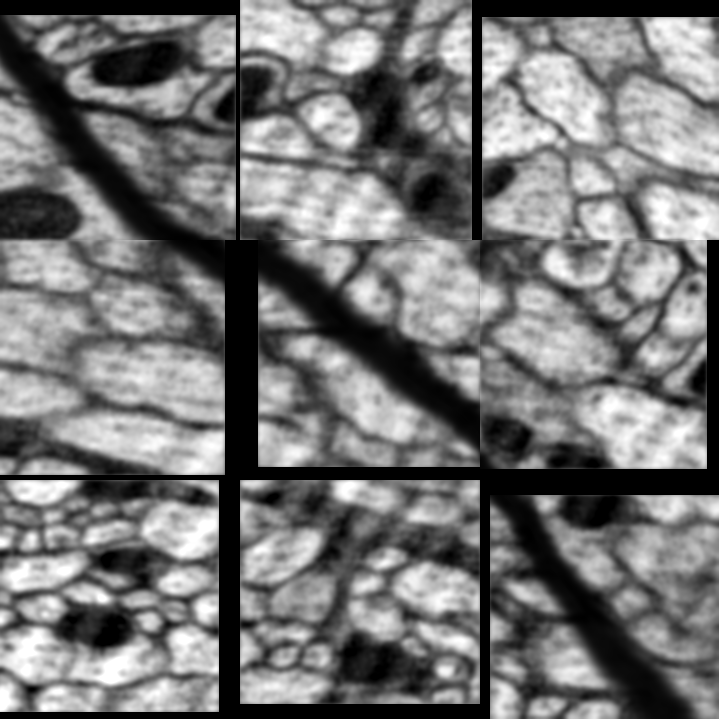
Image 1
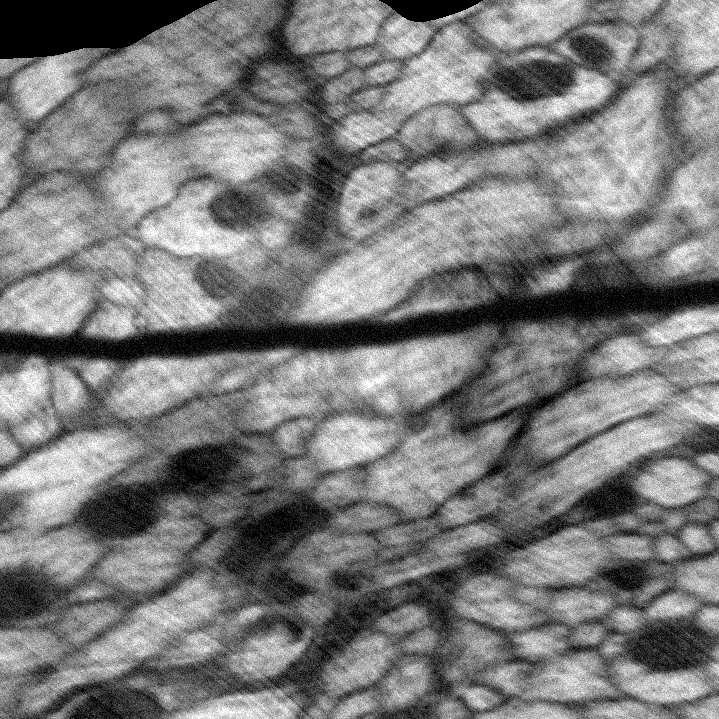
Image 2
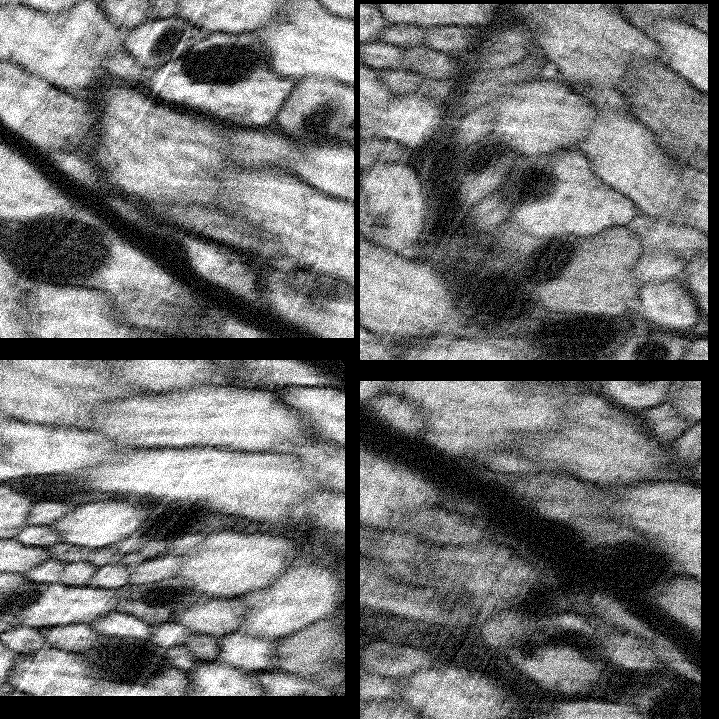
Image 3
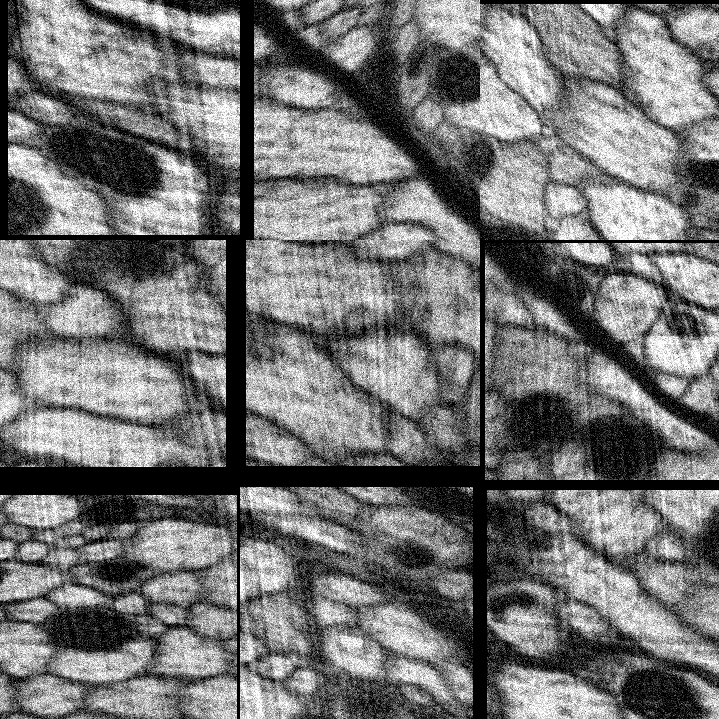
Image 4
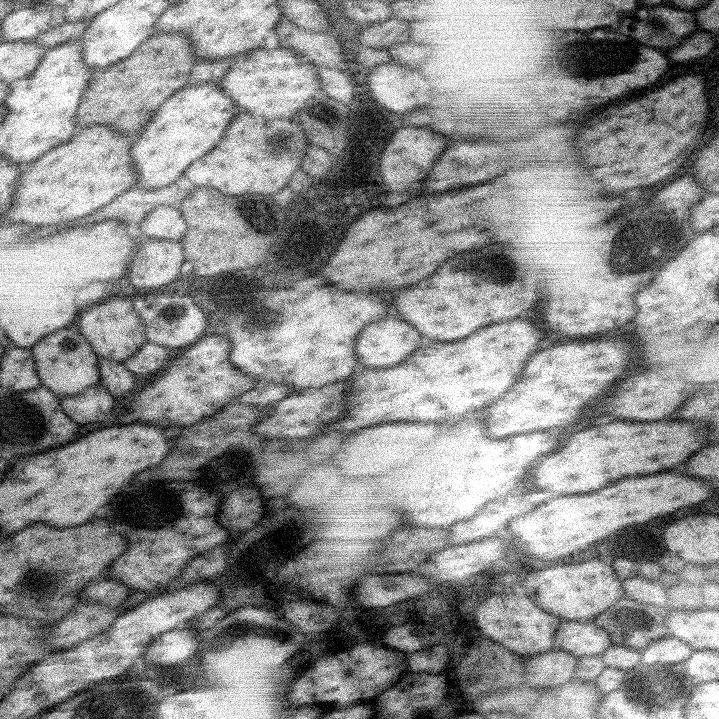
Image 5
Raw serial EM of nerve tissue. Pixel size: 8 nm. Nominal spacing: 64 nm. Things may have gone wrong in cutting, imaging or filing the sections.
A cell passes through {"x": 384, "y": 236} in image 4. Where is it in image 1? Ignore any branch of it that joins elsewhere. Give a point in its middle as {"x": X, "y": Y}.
{"x": 364, "y": 302}

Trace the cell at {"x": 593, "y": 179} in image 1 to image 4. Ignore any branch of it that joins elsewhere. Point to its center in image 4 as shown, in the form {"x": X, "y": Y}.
{"x": 559, "y": 200}

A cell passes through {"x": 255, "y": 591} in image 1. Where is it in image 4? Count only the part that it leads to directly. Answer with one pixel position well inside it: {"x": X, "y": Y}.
{"x": 209, "y": 622}

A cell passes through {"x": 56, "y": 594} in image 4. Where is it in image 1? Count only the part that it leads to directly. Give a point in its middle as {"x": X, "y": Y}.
{"x": 86, "y": 593}

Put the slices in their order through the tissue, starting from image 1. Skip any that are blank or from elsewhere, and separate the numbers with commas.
1, 5, 3, 2, 4

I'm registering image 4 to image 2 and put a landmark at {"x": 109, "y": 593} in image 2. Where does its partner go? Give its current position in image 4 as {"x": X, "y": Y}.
{"x": 656, "y": 554}

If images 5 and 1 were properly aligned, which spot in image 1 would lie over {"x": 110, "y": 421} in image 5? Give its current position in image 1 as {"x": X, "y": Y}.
{"x": 627, "y": 376}

